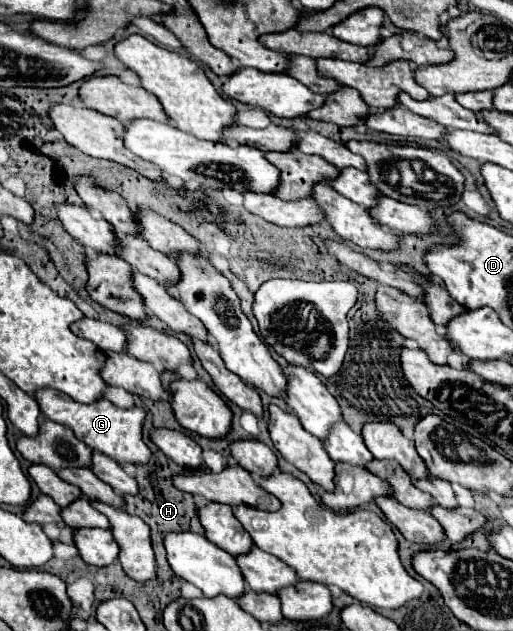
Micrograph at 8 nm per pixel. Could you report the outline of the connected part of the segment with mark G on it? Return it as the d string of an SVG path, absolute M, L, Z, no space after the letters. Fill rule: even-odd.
M40 388L36 392L36 402L40 406L40 412L68 428L72 428L74 436L82 440L86 446L90 446L96 452L102 452L118 462L148 462L150 450L142 440L142 424L144 424L144 410L138 406L132 408L118 408L106 398L96 400L94 404L78 404L76 400L70 400L70 396L62 396L62 392L54 392L54 388Z

